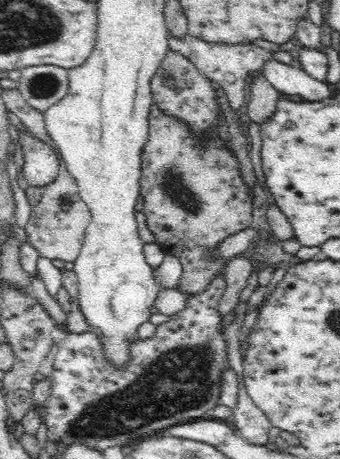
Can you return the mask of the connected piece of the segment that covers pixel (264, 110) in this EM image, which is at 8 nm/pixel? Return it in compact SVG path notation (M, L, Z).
M262 75L252 77L247 86L250 97L247 98L246 116L254 123L266 122L276 112L283 94Z

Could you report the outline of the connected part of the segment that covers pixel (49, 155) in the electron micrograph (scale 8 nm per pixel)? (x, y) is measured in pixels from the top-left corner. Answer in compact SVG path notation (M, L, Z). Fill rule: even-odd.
M16 132L16 148L24 152L24 176L28 184L45 187L56 180L62 164L48 144L28 136L26 132Z

